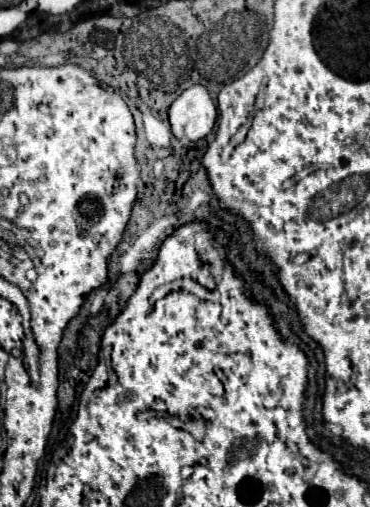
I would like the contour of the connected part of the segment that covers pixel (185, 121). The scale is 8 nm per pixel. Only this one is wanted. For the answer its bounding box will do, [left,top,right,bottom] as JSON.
[169,86,217,140]

